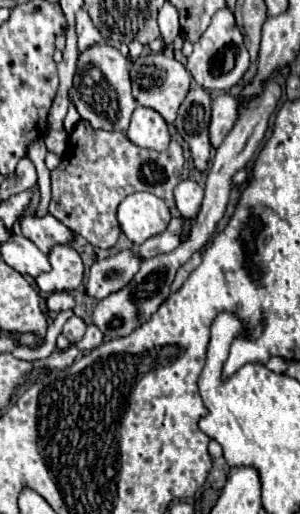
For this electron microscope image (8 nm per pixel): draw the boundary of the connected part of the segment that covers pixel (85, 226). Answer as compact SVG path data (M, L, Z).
M80 120L68 138L68 148L60 166L50 172L52 200L48 212L72 232L84 236L92 246L108 250L122 234L116 218L118 204L128 194L140 190L158 192L168 206L174 204L172 190L180 182L182 166L184 156L176 140L172 140L164 152L146 150L132 144L124 132L96 130L90 126L90 122Z

